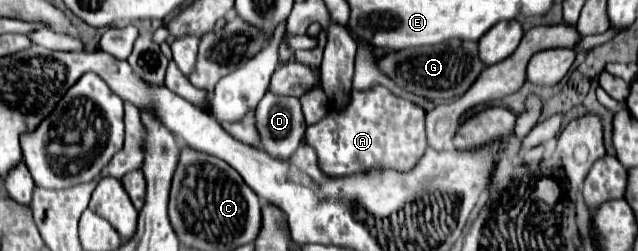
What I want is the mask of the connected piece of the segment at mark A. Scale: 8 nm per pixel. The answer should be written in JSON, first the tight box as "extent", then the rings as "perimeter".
{"extent":[305,87,427,177],"perimeter":[[[373,87],[369,91],[353,91],[351,101],[335,111],[329,111],[321,119],[321,123],[315,123],[307,127],[305,135],[307,143],[317,151],[321,171],[325,175],[333,177],[345,177],[357,171],[365,171],[371,167],[393,167],[399,171],[409,171],[425,153],[427,149],[427,137],[425,137],[425,111],[401,97],[395,97],[385,87]]]}

